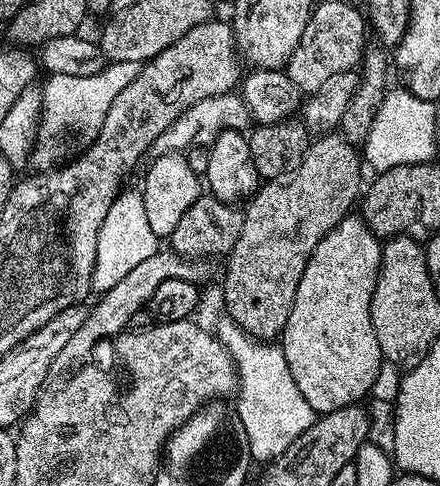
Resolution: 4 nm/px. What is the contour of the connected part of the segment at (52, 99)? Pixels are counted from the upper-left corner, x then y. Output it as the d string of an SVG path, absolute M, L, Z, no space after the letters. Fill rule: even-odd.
M139 61L110 62L95 75L80 77L76 75L50 74L41 87L41 115L36 131L35 146L29 155L28 168L35 173L50 171L63 153L59 135L66 129L83 129L98 132L105 121L109 108L121 90L143 72Z

